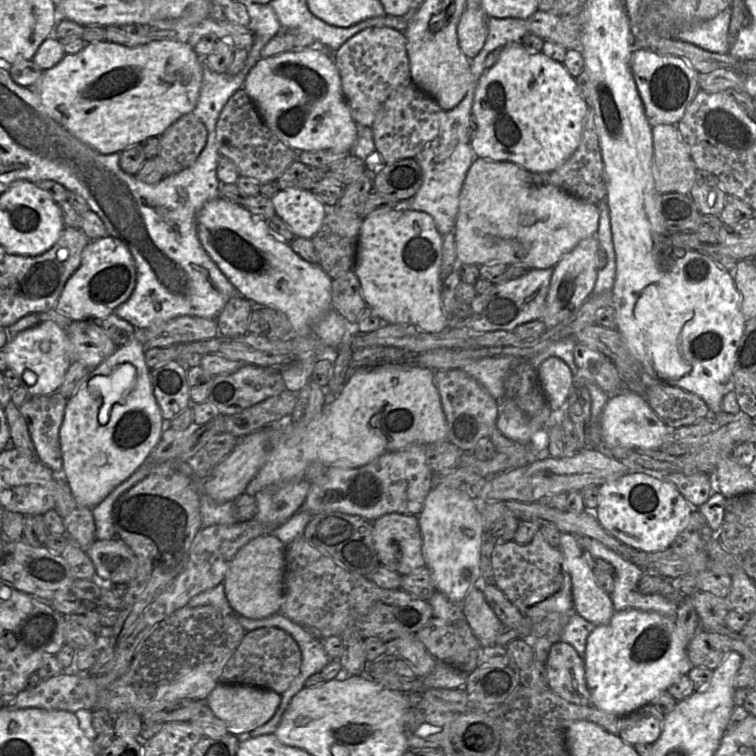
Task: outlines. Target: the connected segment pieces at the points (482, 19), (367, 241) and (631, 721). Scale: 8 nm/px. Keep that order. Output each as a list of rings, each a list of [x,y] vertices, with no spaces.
[[[465,8],[458,26],[458,43],[463,53],[472,59],[479,54],[487,38],[488,16],[482,10]]]
[[[390,209],[363,218],[353,271],[360,281],[367,307],[387,324],[413,325],[427,333],[444,330],[448,324],[441,299],[442,243],[443,235],[437,230],[433,217],[423,211]]]
[[[653,702],[648,703],[620,717],[618,736],[632,746],[640,743],[654,744],[662,732],[664,718]]]

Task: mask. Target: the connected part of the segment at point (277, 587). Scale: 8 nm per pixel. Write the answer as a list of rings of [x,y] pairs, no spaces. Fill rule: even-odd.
[[[267,533],[242,546],[233,557],[224,580],[225,596],[235,613],[250,619],[263,619],[281,612],[284,601],[286,546]]]

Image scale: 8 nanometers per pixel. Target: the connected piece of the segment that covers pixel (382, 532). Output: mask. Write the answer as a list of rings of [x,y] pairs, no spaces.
[[[382,515],[373,521],[373,541],[380,564],[401,576],[426,566],[418,515]]]

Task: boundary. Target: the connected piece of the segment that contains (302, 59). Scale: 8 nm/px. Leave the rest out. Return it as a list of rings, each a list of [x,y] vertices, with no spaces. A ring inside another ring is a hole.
[[[322,45],[261,58],[244,80],[243,88],[265,124],[296,152],[351,152],[357,140],[353,119],[342,90],[340,74]]]

